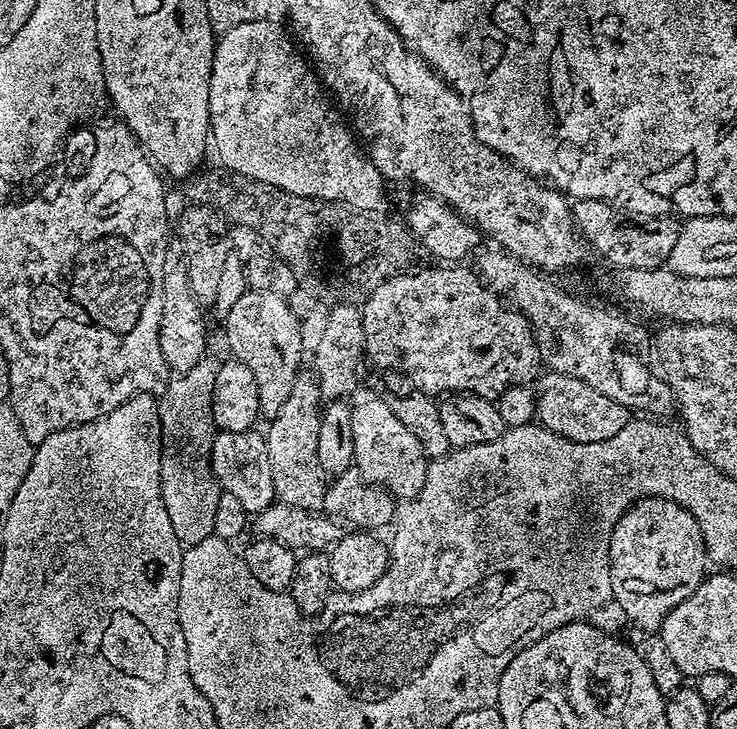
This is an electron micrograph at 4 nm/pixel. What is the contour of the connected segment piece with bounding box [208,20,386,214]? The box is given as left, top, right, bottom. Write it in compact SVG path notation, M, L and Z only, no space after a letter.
M274 20L244 22L217 39L210 74L208 123L211 143L214 148L216 144L216 152L224 163L221 165L227 171L237 172L250 180L261 180L290 194L343 202L365 214L379 213L376 211L384 204L384 177L377 173L372 161L362 155L361 149L359 152L352 145L354 136L349 125L345 121L344 125L334 113L328 112L329 97L321 81L309 61L298 51L293 37L287 31L280 32L280 26Z

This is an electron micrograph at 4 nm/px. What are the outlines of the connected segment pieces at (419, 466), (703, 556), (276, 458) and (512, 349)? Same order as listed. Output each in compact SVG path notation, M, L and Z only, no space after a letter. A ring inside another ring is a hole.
M364 400L352 412L352 458L357 473L369 485L384 489L389 497L411 502L419 496L426 482L430 460L424 456L418 439L402 426L384 400Z
M656 496L637 500L621 516L612 531L608 559L612 599L618 602L618 606L622 606L622 610L626 610L629 625L637 624L642 631L652 633L660 629L670 610L677 608L683 600L690 598L690 594L694 594L694 590L698 590L706 575L704 567L710 564L698 522L674 501L659 500Z
M294 394L288 399L286 406L282 406L282 410L278 410L278 414L271 417L269 424L272 425L269 426L268 432L266 431L266 439L270 458L270 474L274 478L274 490L279 503L307 510L323 509L326 477L322 470L322 462L318 462L318 434L322 427L319 410L314 405L307 404L300 394Z
M436 267L440 268L424 268L421 272L409 270L391 276L372 289L362 305L363 351L367 359L369 356L380 370L404 373L411 380L413 389L429 398L439 398L443 392L496 398L515 384L527 385L532 382L528 380L536 375L539 377L542 361L529 321L519 311L505 307L500 297L487 288L471 267Z

